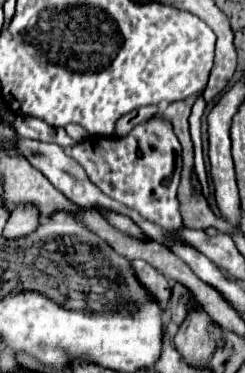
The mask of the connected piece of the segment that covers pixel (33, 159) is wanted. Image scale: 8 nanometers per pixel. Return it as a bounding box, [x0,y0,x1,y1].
[18,138,164,242]

